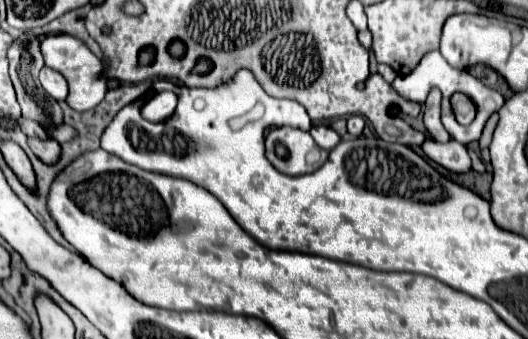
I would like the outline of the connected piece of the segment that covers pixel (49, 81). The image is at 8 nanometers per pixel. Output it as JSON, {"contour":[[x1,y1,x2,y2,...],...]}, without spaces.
{"contour":[[42,68,40,72,40,82,42,88,54,98,54,100,64,100,68,94,68,84,64,80,64,76,60,76,60,72,50,70,50,68]]}

